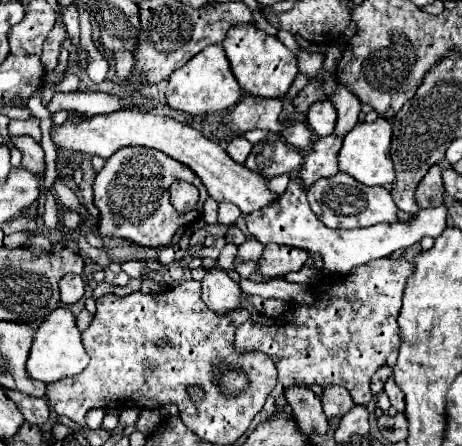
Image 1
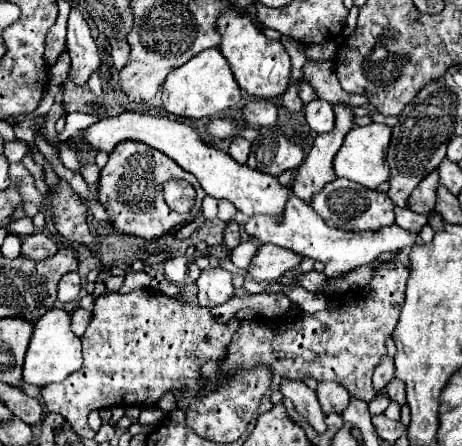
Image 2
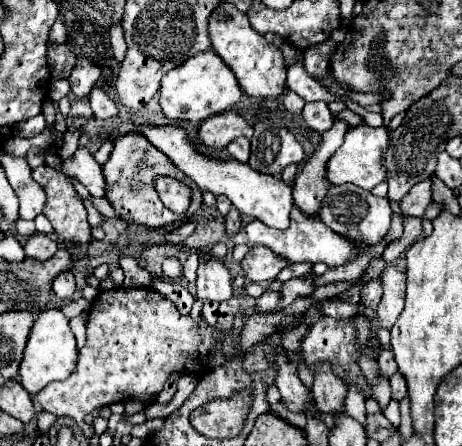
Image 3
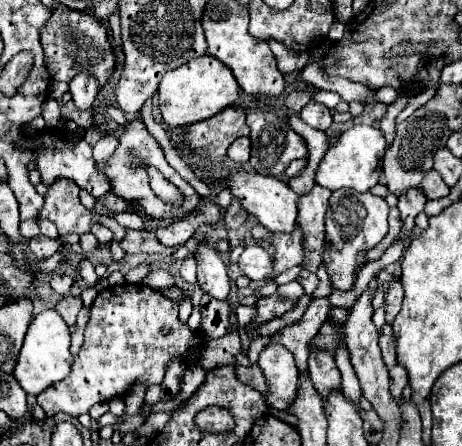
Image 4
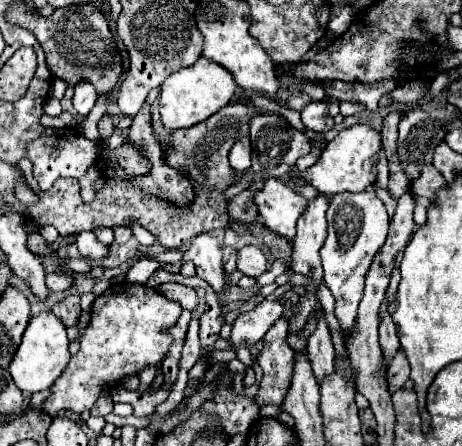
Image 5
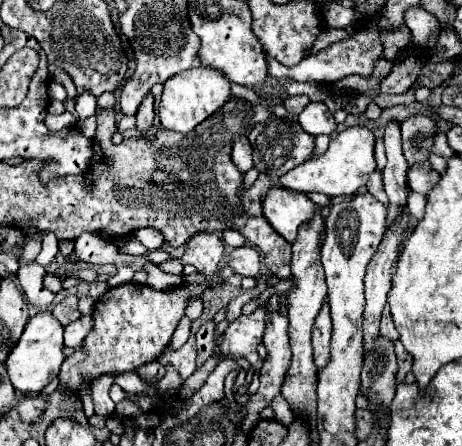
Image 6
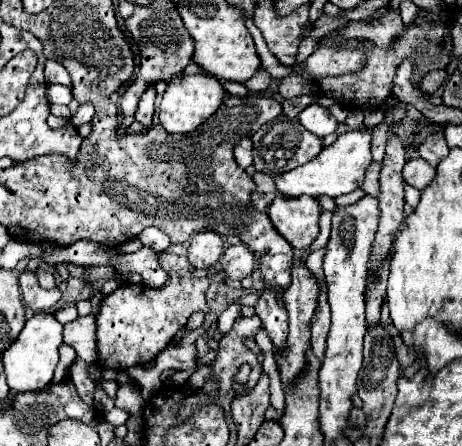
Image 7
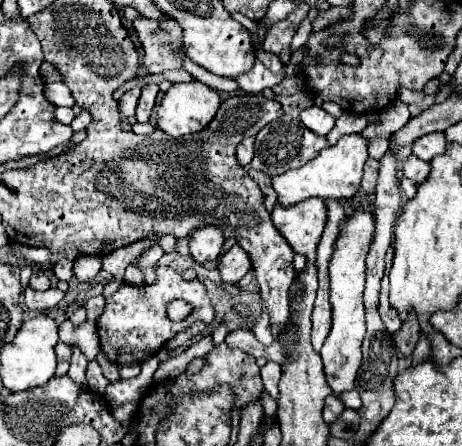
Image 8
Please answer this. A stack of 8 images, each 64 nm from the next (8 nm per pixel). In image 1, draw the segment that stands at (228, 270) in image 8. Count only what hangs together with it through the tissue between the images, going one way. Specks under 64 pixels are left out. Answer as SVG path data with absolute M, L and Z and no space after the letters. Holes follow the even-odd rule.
M266 244L264 254L260 258L260 272L268 278L286 276L288 272L296 272L304 266L308 252L300 248L288 248L280 244Z

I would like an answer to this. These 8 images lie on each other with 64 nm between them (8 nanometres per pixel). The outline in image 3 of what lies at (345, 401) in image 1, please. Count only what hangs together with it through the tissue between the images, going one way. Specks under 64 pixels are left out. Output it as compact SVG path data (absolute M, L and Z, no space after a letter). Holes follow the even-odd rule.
M324 364L324 368L316 368L314 372L312 394L320 412L334 414L344 408L346 384L338 376L332 376L332 372L328 372L328 366Z

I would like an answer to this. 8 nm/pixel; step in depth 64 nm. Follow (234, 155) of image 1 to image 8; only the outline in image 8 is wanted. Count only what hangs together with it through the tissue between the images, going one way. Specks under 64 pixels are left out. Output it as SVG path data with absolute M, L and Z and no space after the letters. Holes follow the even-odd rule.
M244 138L236 148L236 158L242 166L248 166L254 156L254 138Z

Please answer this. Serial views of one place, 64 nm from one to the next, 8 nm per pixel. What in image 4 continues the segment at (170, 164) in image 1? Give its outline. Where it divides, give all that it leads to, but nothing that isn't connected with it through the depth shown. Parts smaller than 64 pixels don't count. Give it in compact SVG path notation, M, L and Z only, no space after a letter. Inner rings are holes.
M134 120L132 124L126 126L126 130L120 134L120 144L118 148L114 150L112 158L106 162L106 168L104 168L108 180L110 180L110 190L122 198L124 202L128 202L132 206L132 212L138 214L142 220L166 220L166 222L178 222L178 220L184 220L184 216L188 216L192 210L196 210L198 202L200 202L200 196L198 192L166 162L164 158L164 152L160 148L160 144L148 134L146 126L142 120ZM148 166L154 166L156 170L160 170L162 174L172 174L172 184L176 186L182 186L184 190L184 206L182 208L172 208L168 206L166 202L162 202L150 188L150 178L148 178Z

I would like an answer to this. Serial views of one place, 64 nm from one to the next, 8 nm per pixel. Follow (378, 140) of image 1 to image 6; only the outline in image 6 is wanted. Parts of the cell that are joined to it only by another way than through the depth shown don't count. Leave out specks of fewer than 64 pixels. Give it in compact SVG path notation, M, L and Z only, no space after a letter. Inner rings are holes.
M354 126L346 128L344 132L336 134L330 140L328 150L316 158L308 160L296 168L292 168L288 174L278 178L278 184L296 192L322 192L326 196L348 196L354 194L358 188L366 186L370 174L376 170L376 158L374 158L374 132L366 126Z

